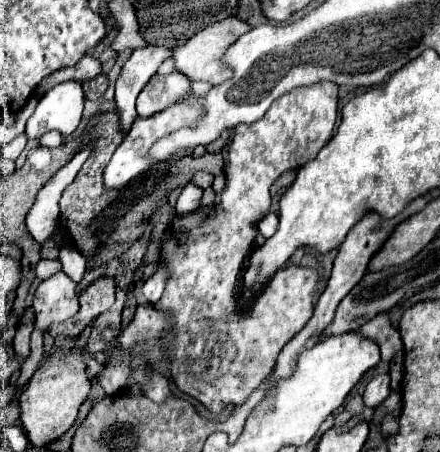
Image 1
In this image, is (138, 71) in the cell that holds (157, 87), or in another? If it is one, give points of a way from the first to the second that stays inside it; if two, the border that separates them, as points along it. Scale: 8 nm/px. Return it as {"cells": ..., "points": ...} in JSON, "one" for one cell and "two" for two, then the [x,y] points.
{"cells":"two","points":[[139,118],[136,110],[137,97],[147,86],[151,77],[156,74]]}

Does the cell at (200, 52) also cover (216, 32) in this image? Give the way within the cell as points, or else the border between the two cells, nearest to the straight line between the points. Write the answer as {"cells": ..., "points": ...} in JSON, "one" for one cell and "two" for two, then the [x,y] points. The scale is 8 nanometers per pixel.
{"cells":"one","points":[[211,44]]}

